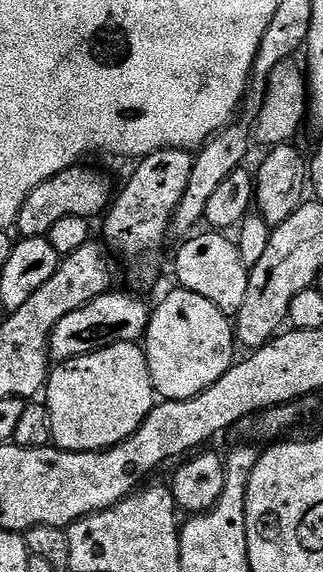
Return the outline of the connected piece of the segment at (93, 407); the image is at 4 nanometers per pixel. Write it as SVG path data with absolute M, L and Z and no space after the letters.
M140 343L116 344L74 360L60 361L50 371L43 403L51 418L52 443L64 452L103 452L123 443L139 430L155 403L144 347Z

